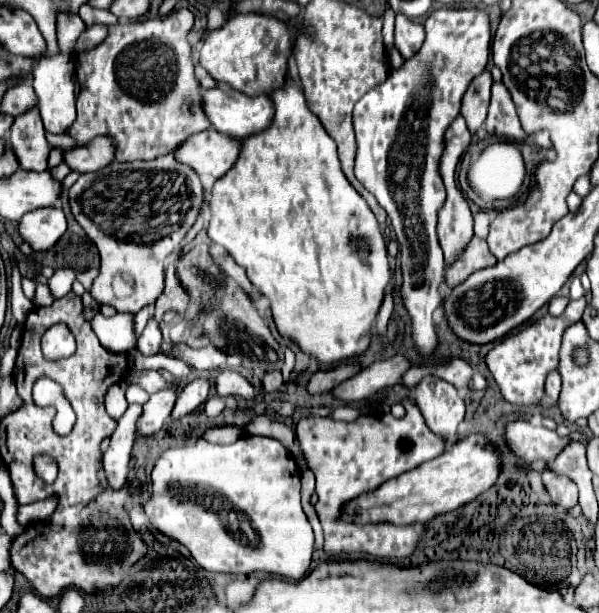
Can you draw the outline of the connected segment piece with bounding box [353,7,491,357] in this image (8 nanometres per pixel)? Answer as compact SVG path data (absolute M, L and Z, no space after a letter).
M441 7L435 9L425 21L425 43L419 49L419 55L411 57L403 63L401 69L391 71L387 81L379 87L371 89L353 111L353 129L357 139L357 155L355 155L355 177L359 183L375 195L379 205L387 211L391 219L395 239L399 243L399 257L401 257L401 275L403 283L399 289L403 307L407 309L411 321L411 339L421 357L433 357L437 351L437 333L433 327L433 311L441 305L439 285L443 283L443 251L437 241L435 225L437 225L437 209L443 205L445 187L439 179L439 155L443 151L443 131L449 123L459 115L459 103L467 83L475 75L479 75L489 59L489 17L482 10L476 8L449 9Z

